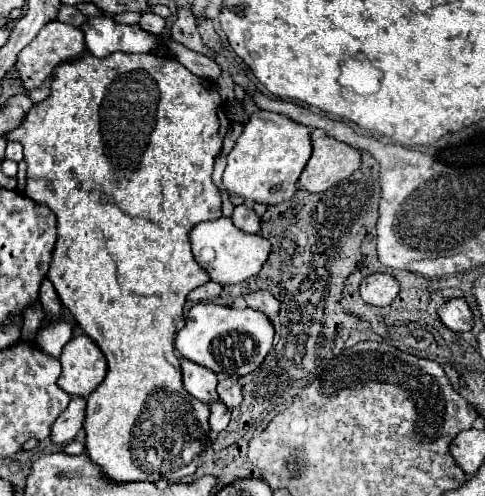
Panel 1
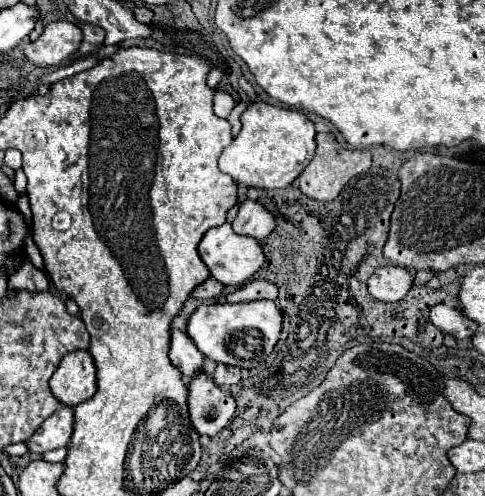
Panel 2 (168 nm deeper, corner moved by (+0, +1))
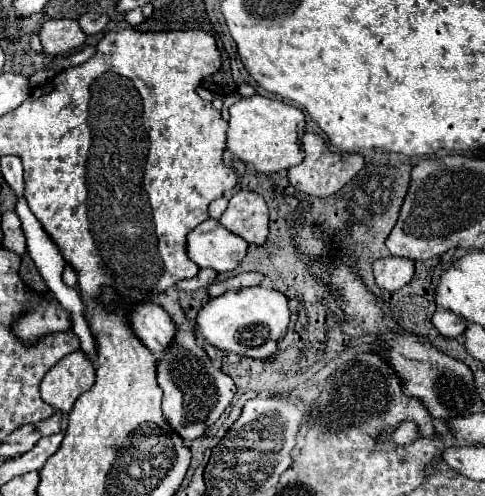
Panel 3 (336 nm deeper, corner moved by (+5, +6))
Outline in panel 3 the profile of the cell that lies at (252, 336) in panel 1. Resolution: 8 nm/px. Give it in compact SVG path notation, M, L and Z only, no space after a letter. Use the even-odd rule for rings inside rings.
M251 286L243 290L229 290L223 296L209 300L199 312L197 324L205 342L225 352L263 360L275 354L279 342L287 332L289 316L291 312L287 308L287 296L283 292L263 286Z

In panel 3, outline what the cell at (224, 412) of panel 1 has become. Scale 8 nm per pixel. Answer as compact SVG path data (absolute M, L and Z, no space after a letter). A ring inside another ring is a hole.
M177 328L173 340L175 342L165 348L165 354L157 362L157 384L163 390L163 418L185 442L191 442L203 436L203 432L225 412L235 396L235 382L211 362L201 344L197 344L193 332Z

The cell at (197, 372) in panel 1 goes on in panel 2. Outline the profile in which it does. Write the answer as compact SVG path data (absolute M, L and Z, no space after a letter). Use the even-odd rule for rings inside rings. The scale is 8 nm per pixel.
M172 329L170 333L170 361L172 365L186 377L192 379L194 373L204 371L204 355L196 349L196 345L190 341L190 337L178 329Z

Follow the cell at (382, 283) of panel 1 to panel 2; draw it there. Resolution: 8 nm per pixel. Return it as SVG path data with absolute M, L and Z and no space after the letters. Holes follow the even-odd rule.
M380 267L368 279L368 293L378 301L400 301L412 287L412 277L402 267Z

